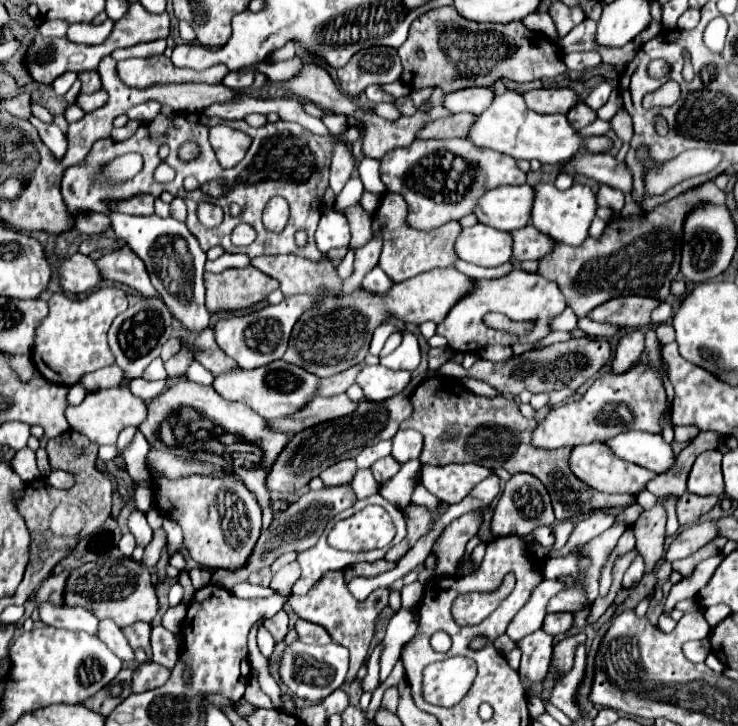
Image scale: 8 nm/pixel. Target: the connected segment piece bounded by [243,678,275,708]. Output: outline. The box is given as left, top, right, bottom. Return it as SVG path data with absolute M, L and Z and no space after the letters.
M255 678L249 680L249 684L247 684L247 692L245 692L243 698L245 698L249 704L253 704L255 708L275 708L273 702L271 702L271 698L259 688L259 684L257 684Z

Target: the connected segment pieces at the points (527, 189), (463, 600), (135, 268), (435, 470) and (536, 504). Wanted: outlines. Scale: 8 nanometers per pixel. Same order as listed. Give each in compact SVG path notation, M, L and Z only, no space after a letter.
M529 184L521 186L499 186L487 190L473 214L479 224L511 232L529 224L529 204L533 202L533 188Z
M509 572L503 580L503 586L497 592L491 594L463 594L457 596L457 600L453 602L453 618L457 624L461 626L471 626L471 624L479 624L483 622L503 600L505 596L509 596L515 586L515 576Z
M127 246L119 248L115 252L103 254L99 260L95 260L95 264L97 264L99 276L103 280L127 284L145 298L161 298L159 292L153 288L153 284L149 282L145 264L141 262L139 256L133 256L133 252L129 252Z
M423 464L420 483L443 502L457 504L491 474L479 464Z
M519 472L519 474L513 474L505 484L505 490L495 508L491 530L497 538L509 536L509 534L527 536L535 526L551 526L553 522L555 522L555 516L553 516L553 508L551 508L551 498L549 498L549 492L543 486L543 482L527 472Z

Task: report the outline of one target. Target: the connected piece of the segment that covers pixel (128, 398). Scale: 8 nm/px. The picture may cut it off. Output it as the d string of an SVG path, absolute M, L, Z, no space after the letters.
M109 388L109 390L95 390L89 392L87 398L79 406L67 406L65 418L69 426L81 434L85 434L91 442L103 446L103 444L115 444L117 434L125 426L139 426L147 416L147 406L141 398L135 398L129 388Z

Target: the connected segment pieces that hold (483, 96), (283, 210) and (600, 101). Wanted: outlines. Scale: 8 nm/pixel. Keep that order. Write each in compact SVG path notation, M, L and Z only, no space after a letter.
M463 88L455 92L447 92L443 96L443 106L449 112L469 112L469 114L481 114L489 100L493 100L493 92L489 88Z
M275 196L269 200L265 212L263 212L263 222L269 230L273 232L281 232L287 224L287 218L289 218L289 206L283 198Z
M601 82L597 88L593 88L593 90L589 92L589 96L585 98L585 104L587 104L591 110L597 110L597 108L601 108L601 106L607 102L607 98L609 98L611 92L613 92L613 86L611 86L609 82Z

